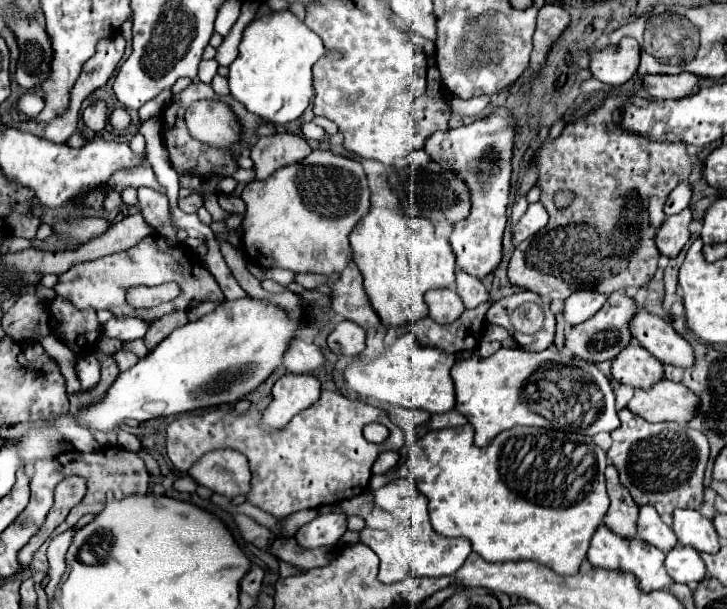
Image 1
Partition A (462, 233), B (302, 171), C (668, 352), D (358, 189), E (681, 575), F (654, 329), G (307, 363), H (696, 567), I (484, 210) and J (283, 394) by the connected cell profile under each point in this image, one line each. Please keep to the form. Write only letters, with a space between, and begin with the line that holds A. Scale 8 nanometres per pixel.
A I
B D
C F
E H
G
J

